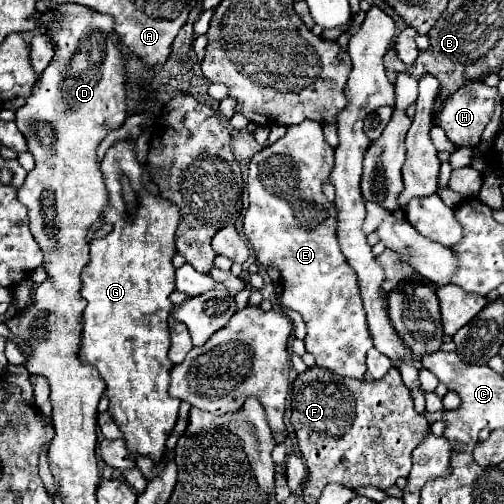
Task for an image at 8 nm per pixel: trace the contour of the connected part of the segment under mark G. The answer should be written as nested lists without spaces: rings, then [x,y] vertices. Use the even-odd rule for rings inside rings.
[[[133,142],[113,144],[101,162],[101,174],[105,176],[109,192],[109,206],[105,206],[103,222],[111,224],[113,232],[103,240],[93,238],[89,252],[91,262],[81,274],[81,296],[87,300],[81,358],[85,362],[89,360],[107,384],[109,414],[123,432],[133,460],[137,456],[151,456],[153,462],[161,462],[165,456],[165,440],[177,422],[179,410],[179,400],[167,394],[169,372],[173,368],[167,356],[171,346],[167,318],[173,310],[169,294],[175,290],[175,268],[171,258],[177,252],[175,230],[179,226],[179,212],[177,206],[165,198],[151,196],[143,188],[141,172],[143,168],[133,152]],[[121,174],[131,180],[139,196],[135,216],[127,216],[121,198]]]

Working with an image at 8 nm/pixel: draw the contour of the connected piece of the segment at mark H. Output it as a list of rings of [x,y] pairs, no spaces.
[[[467,82],[465,86],[461,86],[453,96],[449,96],[443,102],[443,110],[437,116],[437,124],[447,132],[447,138],[457,148],[463,148],[463,146],[475,148],[481,140],[481,134],[483,134],[487,122],[493,116],[495,96],[497,96],[497,88],[491,88],[485,82]]]

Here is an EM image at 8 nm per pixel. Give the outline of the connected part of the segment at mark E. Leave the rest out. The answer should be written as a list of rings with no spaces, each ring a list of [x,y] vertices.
[[[305,120],[297,126],[289,126],[281,140],[257,152],[249,164],[249,208],[243,218],[243,234],[251,242],[257,262],[281,270],[285,288],[283,304],[303,316],[307,324],[305,348],[315,356],[317,366],[327,368],[339,376],[361,378],[367,372],[365,354],[369,348],[373,348],[373,340],[367,328],[361,294],[357,292],[357,276],[353,276],[353,268],[349,268],[337,242],[337,208],[321,192],[321,186],[329,180],[331,170],[333,148],[325,142],[321,124]]]

